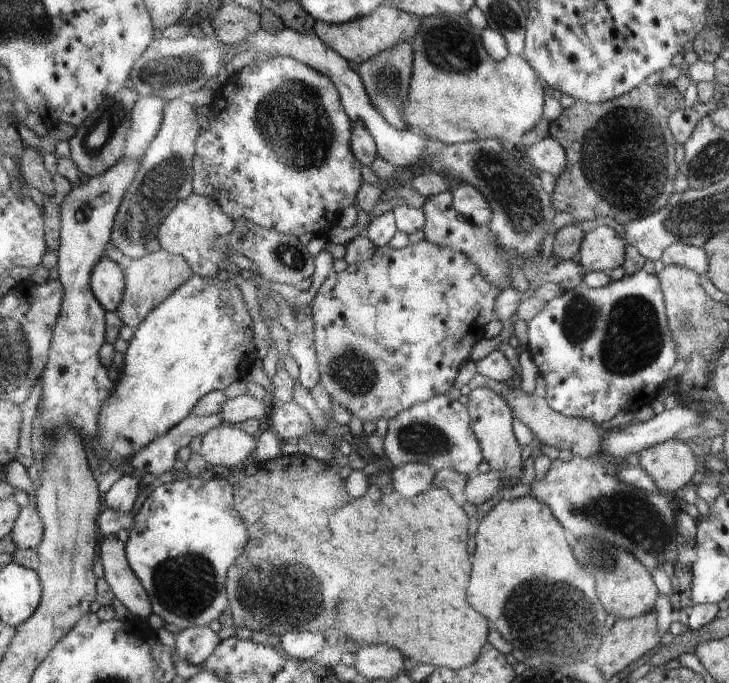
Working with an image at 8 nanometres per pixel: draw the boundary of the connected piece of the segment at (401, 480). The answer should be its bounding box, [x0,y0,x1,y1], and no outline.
[390,464,435,496]

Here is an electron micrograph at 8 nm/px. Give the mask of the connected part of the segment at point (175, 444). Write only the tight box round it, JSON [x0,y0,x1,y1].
[133,413,223,479]

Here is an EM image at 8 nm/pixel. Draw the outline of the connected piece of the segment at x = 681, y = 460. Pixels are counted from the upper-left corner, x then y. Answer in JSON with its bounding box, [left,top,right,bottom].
[639,439,696,496]

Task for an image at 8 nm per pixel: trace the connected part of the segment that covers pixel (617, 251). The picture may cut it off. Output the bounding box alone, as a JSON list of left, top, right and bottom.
[580,226,624,273]

